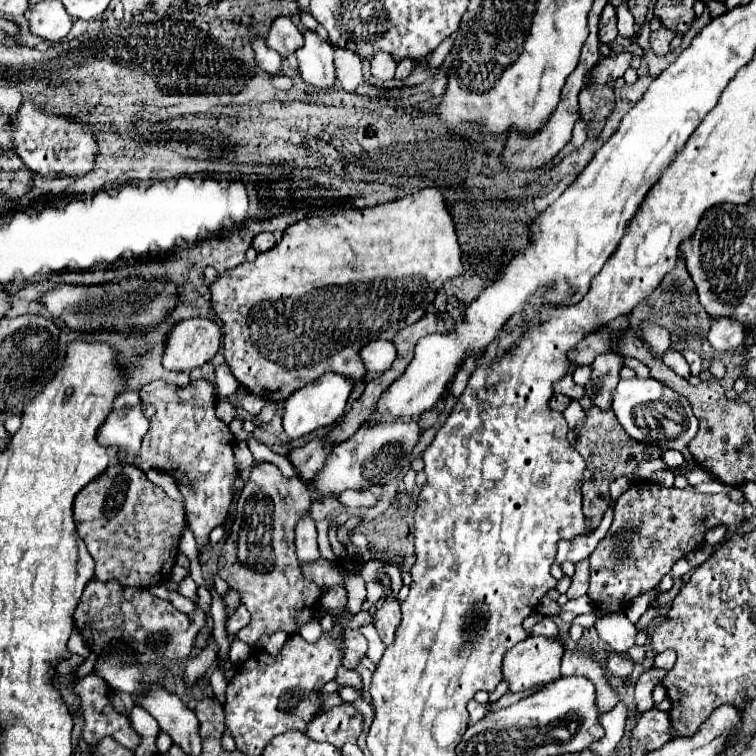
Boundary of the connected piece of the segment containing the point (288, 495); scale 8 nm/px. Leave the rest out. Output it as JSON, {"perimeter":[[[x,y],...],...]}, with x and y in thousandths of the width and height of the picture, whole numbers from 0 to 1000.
{"perimeter":[[[357,611],[333,619],[315,656],[312,685],[288,741],[288,762],[315,780],[317,794],[333,812],[331,825],[315,836],[315,844],[325,852],[339,852],[349,839],[357,841],[368,833],[384,841],[394,839],[418,812],[426,780],[399,762],[389,722],[392,690],[410,667],[413,656],[402,638],[394,630],[376,632]]]}

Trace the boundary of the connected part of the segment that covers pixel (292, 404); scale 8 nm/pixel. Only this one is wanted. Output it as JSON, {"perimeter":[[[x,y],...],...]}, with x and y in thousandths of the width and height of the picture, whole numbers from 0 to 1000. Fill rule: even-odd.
{"perimeter":[[[439,492],[426,495],[426,500],[418,500],[415,505],[410,505],[410,511],[392,516],[376,532],[376,553],[373,556],[376,556],[376,571],[381,574],[381,579],[392,582],[392,579],[399,579],[399,577],[415,571],[418,566],[442,561],[455,548],[455,537],[463,524],[463,516],[466,516],[466,508],[460,505],[460,500],[452,500],[450,495],[439,495]]]}

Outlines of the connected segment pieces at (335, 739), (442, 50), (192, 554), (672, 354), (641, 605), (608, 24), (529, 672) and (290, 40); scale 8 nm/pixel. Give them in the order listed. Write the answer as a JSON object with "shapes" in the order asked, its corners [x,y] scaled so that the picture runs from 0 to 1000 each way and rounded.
{"shapes":[[[[455,929],[434,942],[418,944],[407,960],[405,971],[413,979],[429,979],[442,984],[444,989],[452,989],[458,981],[471,981],[474,974],[479,971],[481,950],[479,944],[468,937],[468,931]]],[[[594,48],[571,69],[567,75],[567,87],[579,90],[583,87],[598,65],[601,58],[601,48]]],[[[245,680],[245,688],[246,693],[243,697],[241,712],[238,713],[237,717],[235,728],[245,733],[253,742],[257,741],[258,738],[262,739],[263,729],[262,722],[259,720],[259,714],[247,689],[247,680]]],[[[884,463],[884,466],[876,471],[876,476],[878,476],[878,481],[881,481],[884,487],[889,487],[897,497],[913,500],[913,484],[910,484],[910,479],[905,476],[905,471],[902,471],[899,466]]],[[[868,775],[865,780],[860,780],[860,783],[847,786],[844,791],[839,791],[839,796],[833,796],[833,802],[831,802],[831,807],[828,807],[831,820],[833,820],[833,823],[841,823],[841,817],[844,817],[844,815],[849,815],[849,812],[854,810],[857,799],[868,791],[868,786],[870,786],[870,775]]],[[[804,5],[796,16],[796,26],[794,26],[794,53],[807,58],[815,48],[817,48],[817,37],[815,37],[815,11],[810,5]]],[[[698,841],[696,847],[685,849],[667,870],[664,892],[667,899],[675,905],[675,915],[688,915],[688,913],[704,913],[704,910],[717,910],[725,907],[728,902],[741,897],[741,873],[743,873],[746,854],[741,847],[733,844],[717,844],[717,841]]],[[[368,21],[354,40],[352,61],[365,66],[373,77],[378,77],[386,69],[392,69],[394,61],[399,61],[399,42],[392,37],[384,21]]]]}

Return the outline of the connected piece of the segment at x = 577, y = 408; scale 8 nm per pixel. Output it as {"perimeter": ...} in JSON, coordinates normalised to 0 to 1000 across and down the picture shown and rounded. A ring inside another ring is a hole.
{"perimeter":[[[754,532],[754,537],[746,542],[746,553],[749,553],[749,558],[751,558],[751,563],[754,566],[765,566],[765,563],[770,563],[770,558],[772,558],[772,553],[775,553],[775,548],[772,548],[772,542],[770,542],[770,537],[765,534],[765,532]]]}

